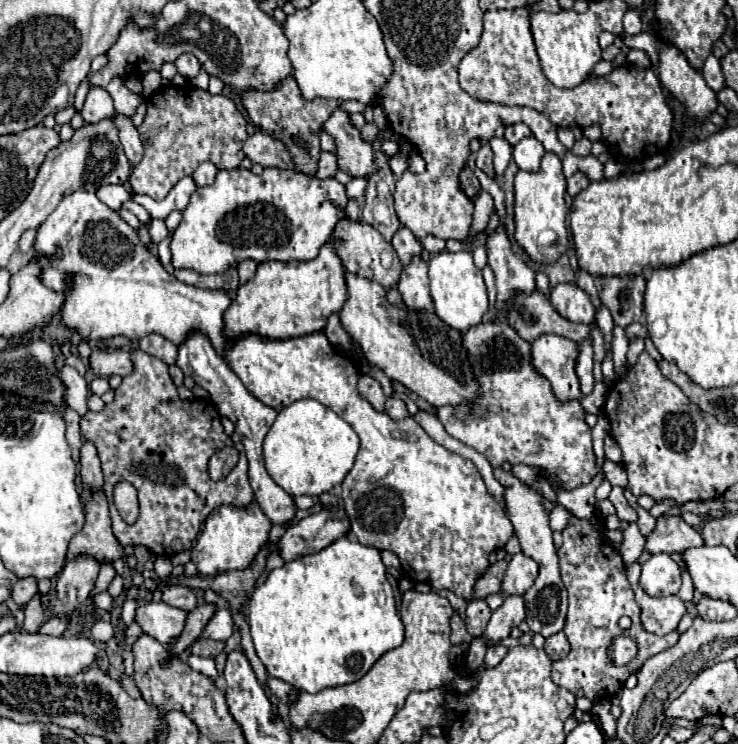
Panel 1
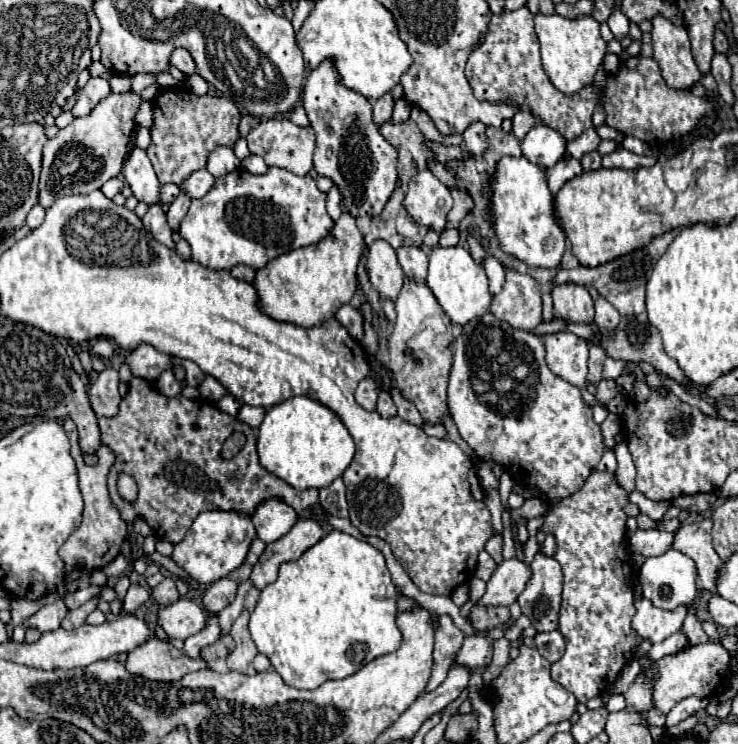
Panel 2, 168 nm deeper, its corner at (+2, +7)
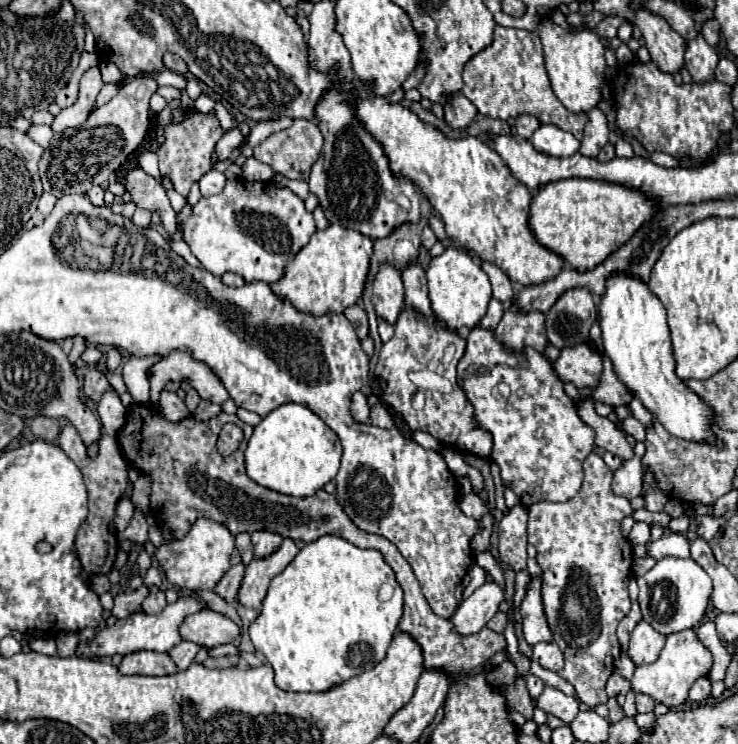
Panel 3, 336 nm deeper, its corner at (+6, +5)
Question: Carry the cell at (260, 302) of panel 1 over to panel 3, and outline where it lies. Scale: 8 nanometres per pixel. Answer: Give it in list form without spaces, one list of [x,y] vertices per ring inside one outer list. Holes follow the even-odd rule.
[[[334,223],[310,237],[310,243],[296,253],[296,257],[286,265],[282,279],[272,283],[270,289],[278,299],[294,305],[302,313],[314,317],[326,313],[342,313],[346,307],[354,305],[364,291],[370,253],[370,237]]]

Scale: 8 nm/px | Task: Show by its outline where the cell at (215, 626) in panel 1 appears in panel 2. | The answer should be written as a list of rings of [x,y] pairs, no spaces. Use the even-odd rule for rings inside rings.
[[[210,617],[208,619],[208,627],[200,633],[196,633],[194,637],[188,637],[184,641],[184,655],[190,657],[190,659],[198,659],[200,657],[200,651],[208,645],[212,645],[220,635],[220,625],[218,625],[218,617]]]

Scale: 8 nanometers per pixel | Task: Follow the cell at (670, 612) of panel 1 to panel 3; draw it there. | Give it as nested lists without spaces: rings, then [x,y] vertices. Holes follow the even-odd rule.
[[[642,619],[630,633],[628,653],[636,665],[654,663],[658,659],[658,653],[664,647],[664,641],[666,641],[666,635],[662,635],[660,631],[656,631],[654,627],[650,627],[650,623]]]

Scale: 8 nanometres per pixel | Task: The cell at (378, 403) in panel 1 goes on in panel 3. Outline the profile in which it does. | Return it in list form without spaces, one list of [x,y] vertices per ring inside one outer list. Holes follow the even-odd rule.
[[[356,391],[356,393],[352,395],[350,411],[352,411],[352,415],[354,415],[354,419],[356,419],[356,421],[362,421],[362,423],[366,423],[366,421],[368,421],[370,407],[368,407],[368,399],[366,399],[366,395],[364,395],[362,391]]]

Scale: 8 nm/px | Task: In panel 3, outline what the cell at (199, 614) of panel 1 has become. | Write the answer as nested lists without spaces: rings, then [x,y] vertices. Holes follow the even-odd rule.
[[[234,565],[228,569],[228,573],[218,581],[218,585],[214,587],[214,591],[228,603],[234,603],[236,595],[238,595],[238,589],[240,589],[240,583],[242,583],[242,577],[244,577],[244,565]]]

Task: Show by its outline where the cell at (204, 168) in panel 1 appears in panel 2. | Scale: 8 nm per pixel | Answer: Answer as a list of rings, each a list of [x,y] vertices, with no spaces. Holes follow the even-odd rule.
[[[218,147],[210,153],[208,157],[208,165],[206,169],[214,175],[214,177],[222,177],[234,169],[240,167],[240,159],[234,155],[232,147]]]

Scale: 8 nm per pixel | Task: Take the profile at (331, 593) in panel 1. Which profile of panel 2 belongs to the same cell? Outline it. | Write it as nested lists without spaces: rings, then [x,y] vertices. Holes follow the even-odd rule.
[[[328,531],[298,561],[284,563],[276,583],[260,591],[260,601],[250,615],[250,633],[258,651],[270,659],[284,683],[296,689],[316,689],[328,679],[344,679],[376,657],[396,651],[402,635],[396,627],[396,587],[384,555],[348,533]]]

